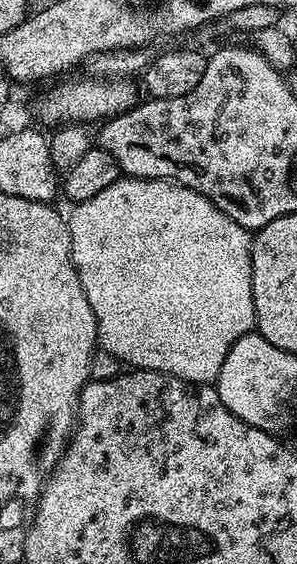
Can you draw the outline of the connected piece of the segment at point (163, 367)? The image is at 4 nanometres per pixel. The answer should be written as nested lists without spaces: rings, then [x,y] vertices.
[[[121,176],[120,180],[110,183],[106,191],[94,195],[94,199],[86,199],[71,211],[72,217],[70,213],[67,222],[72,240],[72,262],[78,271],[82,291],[86,291],[86,299],[90,299],[90,311],[94,311],[99,348],[105,349],[110,355],[114,355],[117,361],[132,369],[162,371],[183,381],[215,382],[230,347],[234,347],[234,343],[238,343],[242,335],[253,332],[256,327],[252,294],[253,234],[238,223],[234,223],[230,215],[218,211],[218,207],[214,207],[214,203],[210,203],[210,199],[206,199],[198,191],[187,189],[184,185],[177,185],[174,181],[147,181],[145,177]]]

